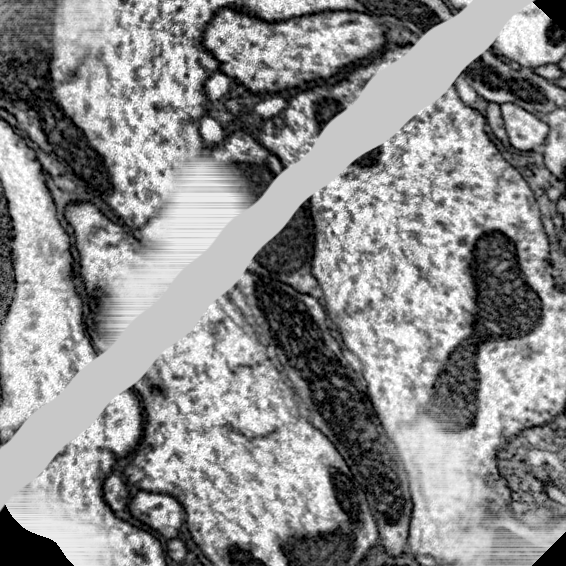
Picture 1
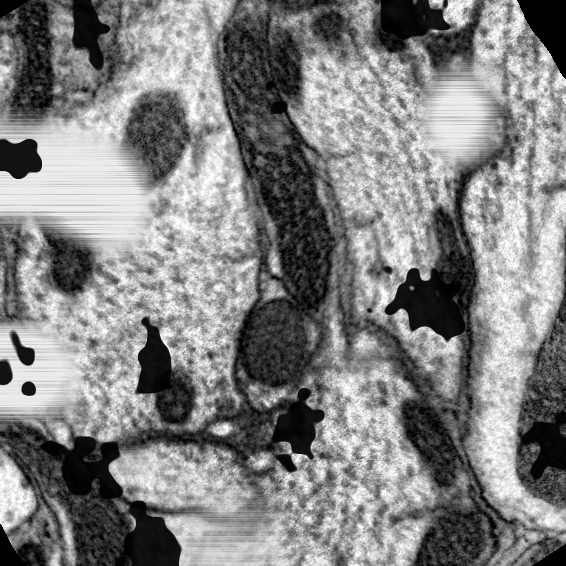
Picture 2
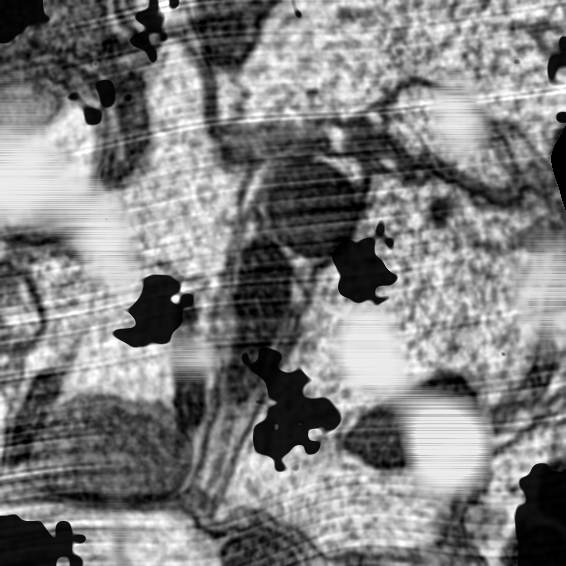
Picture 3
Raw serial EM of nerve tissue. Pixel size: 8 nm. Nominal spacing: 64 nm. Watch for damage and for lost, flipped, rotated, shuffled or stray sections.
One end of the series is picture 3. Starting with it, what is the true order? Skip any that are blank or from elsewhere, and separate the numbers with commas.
3, 1, 2

